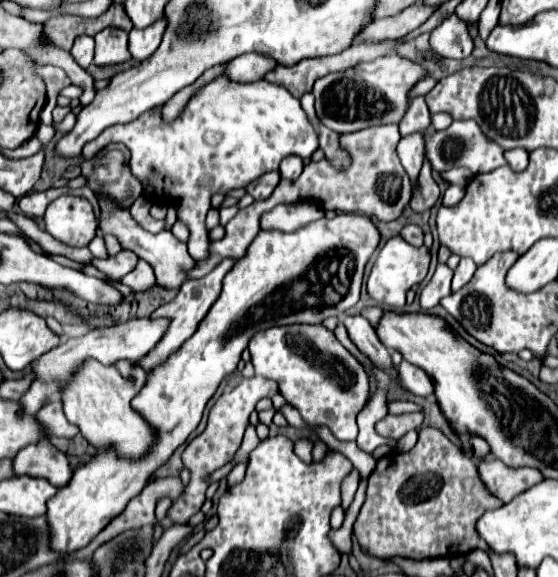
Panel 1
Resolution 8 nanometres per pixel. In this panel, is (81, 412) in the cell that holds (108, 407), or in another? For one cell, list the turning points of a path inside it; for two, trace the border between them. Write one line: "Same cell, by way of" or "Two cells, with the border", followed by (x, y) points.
Same cell, by way of (94, 411)

